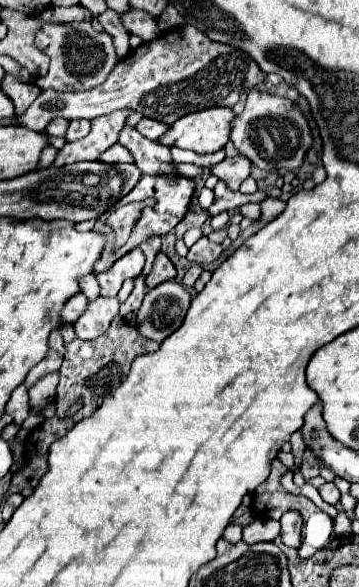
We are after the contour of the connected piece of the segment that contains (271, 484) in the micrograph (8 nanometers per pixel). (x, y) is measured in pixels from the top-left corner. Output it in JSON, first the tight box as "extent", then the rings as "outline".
{"extent":[253,459,319,521],"outline":[[[275,459],[271,465],[271,475],[253,493],[255,515],[279,521],[285,512],[293,509],[293,511],[299,511],[305,521],[309,521],[309,517],[315,515],[319,509],[307,497],[293,495],[281,487],[281,477],[285,471],[287,467],[279,459]]]}

